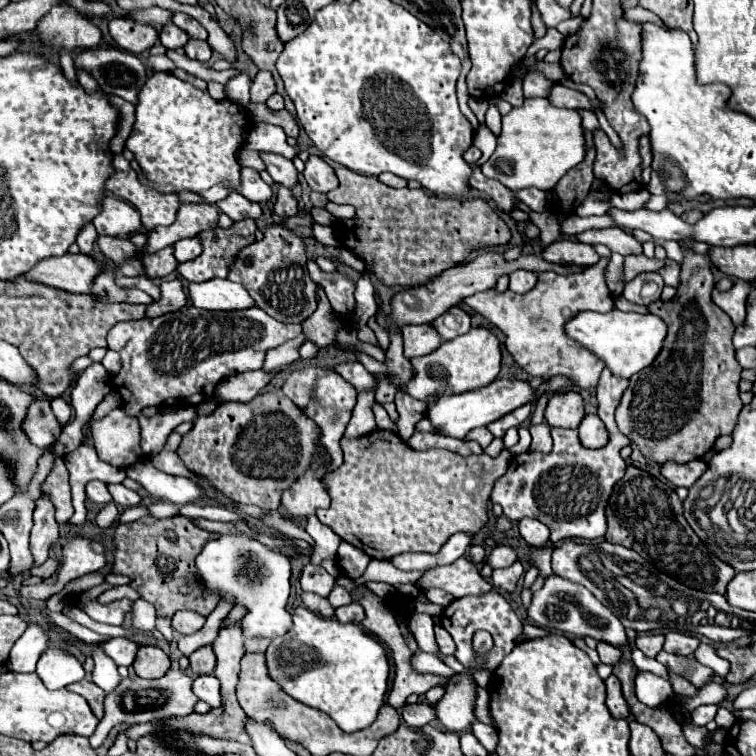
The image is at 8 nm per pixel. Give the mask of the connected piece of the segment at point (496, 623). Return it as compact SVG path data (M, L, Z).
M491 591L491 593L485 593L481 597L461 597L461 599L455 599L451 605L445 607L443 615L441 615L441 625L447 629L447 633L453 637L455 645L457 645L457 651L455 651L455 657L465 665L465 667L471 667L475 663L475 653L473 653L473 647L471 647L471 635L477 631L477 629L485 629L493 635L495 639L495 647L491 649L485 655L485 669L488 671L495 671L501 663L501 659L515 647L515 639L521 635L523 631L523 623L521 619L515 615L515 611L511 609L511 605L505 601L503 595Z

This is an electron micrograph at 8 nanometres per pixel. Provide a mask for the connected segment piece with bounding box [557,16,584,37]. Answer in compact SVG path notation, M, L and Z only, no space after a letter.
M581 16L570 18L559 23L559 25L557 25L557 30L561 32L565 37L568 37L569 35L572 35L578 31L583 20L584 18Z

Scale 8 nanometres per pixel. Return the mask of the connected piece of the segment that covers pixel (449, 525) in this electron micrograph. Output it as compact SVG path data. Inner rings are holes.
M381 429L359 439L341 439L341 447L345 453L343 465L325 477L331 507L319 509L317 517L343 541L355 547L361 541L361 549L373 559L391 559L407 551L435 553L453 533L477 533L487 521L487 501L493 483L507 471L507 463L513 457L509 449L503 449L499 457L489 457L487 453L463 457L445 449L415 451L397 433Z

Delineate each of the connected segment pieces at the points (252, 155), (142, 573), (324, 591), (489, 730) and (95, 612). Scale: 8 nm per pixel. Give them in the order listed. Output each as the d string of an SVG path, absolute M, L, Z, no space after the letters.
M241 149L241 151L239 151L239 163L241 163L243 167L253 167L253 169L257 169L257 171L265 169L265 165L263 165L263 161L261 161L261 157L259 157L257 151Z
M145 515L133 523L115 527L115 555L113 555L113 573L127 575L131 579L131 587L141 595L141 599L149 601L159 617L173 617L179 609L189 609L199 615L209 615L217 597L203 597L203 587L197 579L195 557L201 547L215 533L207 533L193 525L191 519L183 515L173 515L167 519L155 519Z
M311 563L305 565L299 581L301 581L303 591L311 591L321 597L327 597L335 585L335 577L331 577L323 567L315 567Z
M473 723L471 725L471 731L473 735L483 743L483 747L489 751L489 755L495 751L495 745L497 745L497 731L495 727L491 725L485 725L485 723Z
M121 599L121 601L113 601L109 605L101 605L97 601L91 601L85 607L85 613L99 623L109 623L109 625L121 625L125 613L131 611L131 601L129 599Z

